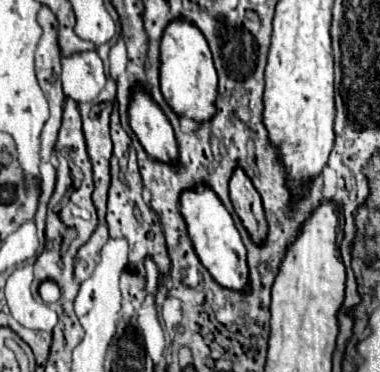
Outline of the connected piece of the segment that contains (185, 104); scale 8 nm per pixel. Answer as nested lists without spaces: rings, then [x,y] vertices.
[[[185,20],[171,22],[161,40],[161,92],[165,102],[177,112],[177,116],[205,124],[217,114],[217,82],[211,50],[199,28]]]

